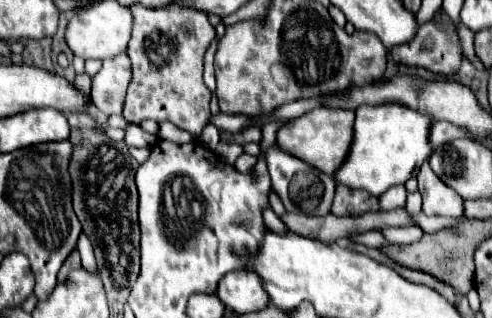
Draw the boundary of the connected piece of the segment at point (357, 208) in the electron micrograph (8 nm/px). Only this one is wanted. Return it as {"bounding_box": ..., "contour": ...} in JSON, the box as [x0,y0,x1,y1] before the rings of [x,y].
{"bounding_box":[331,188,379,216],"contour":[[[337,188],[331,212],[337,216],[349,216],[349,214],[355,216],[355,214],[363,214],[377,208],[379,208],[379,196],[363,194],[363,190]]]}

